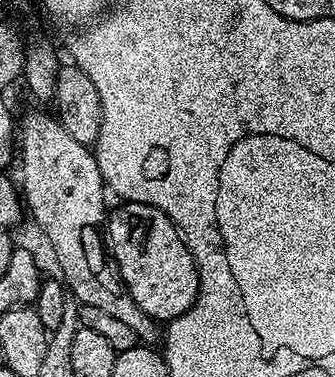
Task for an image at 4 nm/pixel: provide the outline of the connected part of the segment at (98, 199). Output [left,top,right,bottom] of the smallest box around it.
[19,112,158,343]

